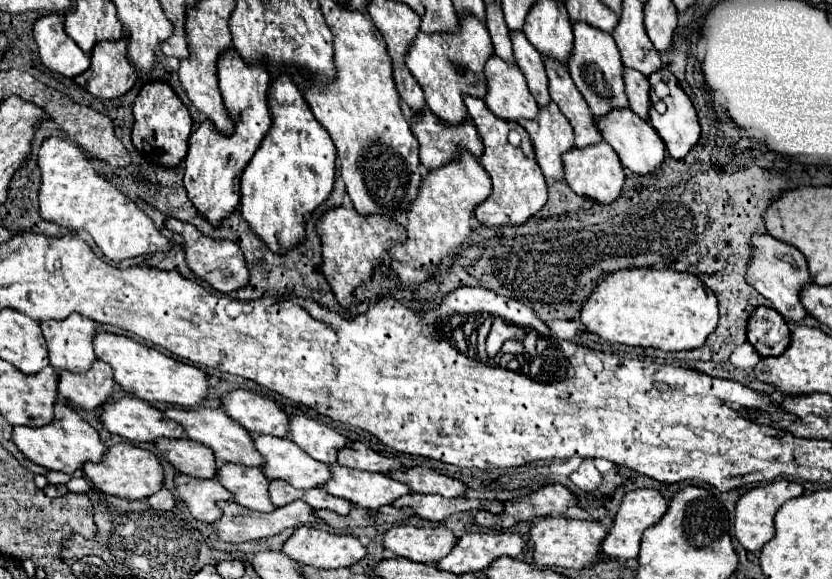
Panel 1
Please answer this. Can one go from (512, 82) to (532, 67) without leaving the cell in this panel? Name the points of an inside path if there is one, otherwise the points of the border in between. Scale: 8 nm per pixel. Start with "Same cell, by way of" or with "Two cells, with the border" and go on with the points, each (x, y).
Two cells, with the border (514, 62), (522, 71), (522, 76), (525, 76), (529, 91), (533, 95), (534, 100), (539, 104), (539, 107)

